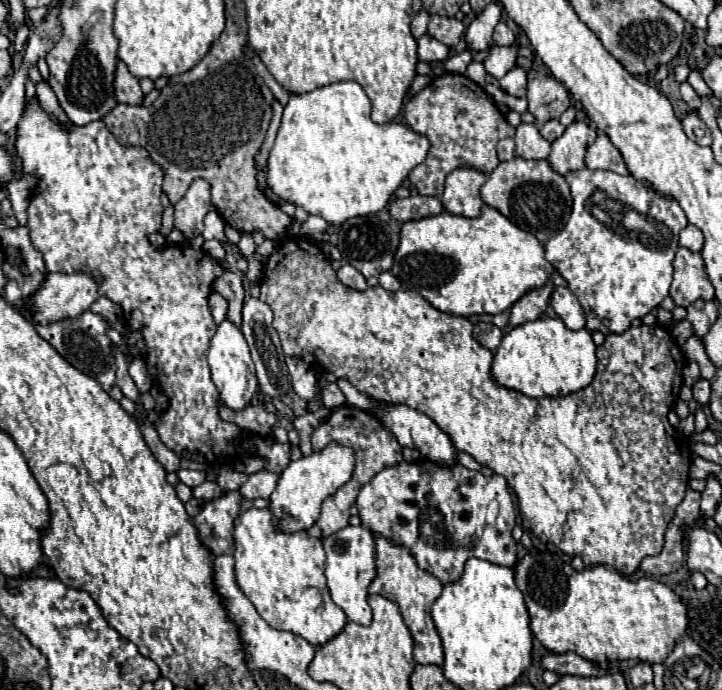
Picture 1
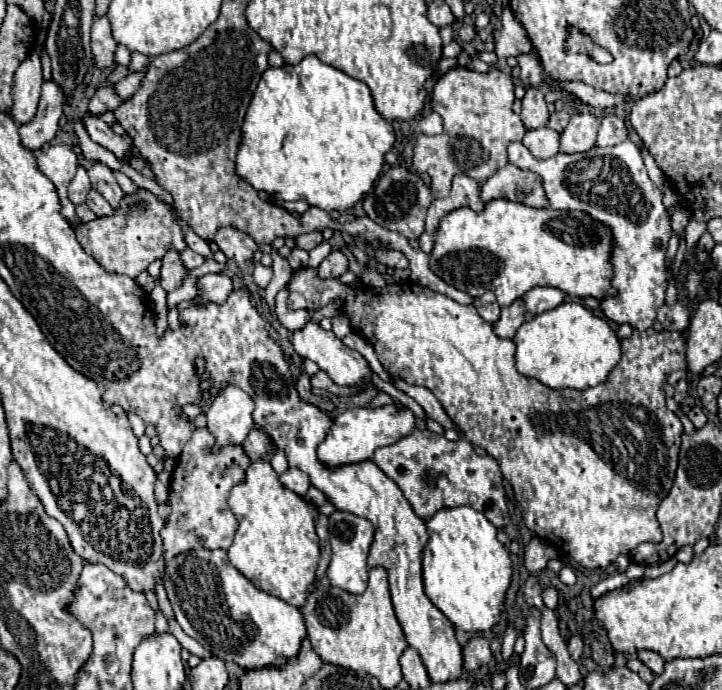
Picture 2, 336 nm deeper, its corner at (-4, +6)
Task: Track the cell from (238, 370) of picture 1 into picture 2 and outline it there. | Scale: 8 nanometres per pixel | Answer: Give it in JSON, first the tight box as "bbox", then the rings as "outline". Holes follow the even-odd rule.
{"bbox":[207,385,253,451],"outline":[[[229,385],[223,389],[221,395],[211,403],[207,417],[207,431],[215,437],[213,451],[219,451],[227,445],[241,445],[249,431],[253,429],[253,401],[251,397],[235,387]]]}

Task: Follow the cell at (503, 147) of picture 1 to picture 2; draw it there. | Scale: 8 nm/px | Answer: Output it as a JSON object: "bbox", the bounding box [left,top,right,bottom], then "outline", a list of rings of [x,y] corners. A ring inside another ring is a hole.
{"bbox":[507,139,671,329],"outline":[[[627,139],[615,147],[593,147],[573,155],[557,153],[549,159],[535,159],[519,141],[511,143],[507,151],[509,163],[541,177],[549,207],[563,211],[581,209],[611,227],[615,239],[615,251],[611,255],[615,271],[613,287],[617,289],[617,297],[603,299],[601,311],[609,321],[619,325],[629,323],[633,329],[649,329],[655,323],[657,309],[665,303],[665,291],[669,285],[665,253],[671,223],[661,201],[661,191],[651,183],[635,143]]]}

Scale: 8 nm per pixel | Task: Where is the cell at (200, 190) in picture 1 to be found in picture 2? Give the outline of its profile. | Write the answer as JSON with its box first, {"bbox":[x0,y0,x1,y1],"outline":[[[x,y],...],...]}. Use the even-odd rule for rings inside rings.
{"bbox":[75,189,185,277],"outline":[[[139,189],[133,195],[123,195],[119,207],[111,215],[101,215],[93,221],[75,227],[81,247],[95,257],[107,271],[137,277],[153,261],[163,259],[167,251],[185,251],[185,233],[175,219],[171,219],[171,205],[157,199],[151,191]]]}

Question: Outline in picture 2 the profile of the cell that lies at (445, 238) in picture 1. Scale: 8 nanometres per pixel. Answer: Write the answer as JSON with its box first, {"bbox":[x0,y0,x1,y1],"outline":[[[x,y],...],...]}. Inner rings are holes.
{"bbox":[431,199,615,307],"outline":[[[493,199],[483,213],[461,207],[441,219],[431,253],[431,269],[445,283],[479,297],[485,291],[497,295],[501,307],[511,305],[533,287],[555,287],[571,297],[607,299],[615,295],[611,285],[613,233],[607,225],[583,211],[533,209],[507,199]]]}

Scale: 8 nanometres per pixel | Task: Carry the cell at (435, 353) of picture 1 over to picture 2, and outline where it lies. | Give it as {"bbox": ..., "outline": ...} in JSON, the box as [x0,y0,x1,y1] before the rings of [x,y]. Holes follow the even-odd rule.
{"bbox":[287,269,687,569],"outline":[[[299,269],[295,271],[289,287],[289,299],[287,305],[289,309],[307,309],[307,311],[315,311],[319,307],[325,307],[329,301],[333,299],[341,299],[345,303],[345,315],[351,319],[351,325],[359,331],[363,331],[363,335],[373,343],[381,365],[391,373],[397,375],[401,379],[405,379],[407,383],[413,385],[423,385],[427,389],[431,389],[435,393],[435,397],[439,397],[443,409],[447,411],[447,415],[453,419],[453,423],[465,433],[465,439],[471,441],[477,447],[483,447],[503,469],[503,477],[511,483],[513,493],[517,503],[521,505],[523,511],[523,519],[525,525],[539,537],[549,539],[551,545],[555,545],[559,551],[563,551],[565,555],[573,557],[579,565],[595,569],[601,567],[605,569],[609,563],[613,563],[621,553],[629,553],[631,549],[635,549],[639,543],[651,541],[651,543],[659,543],[661,541],[661,529],[659,529],[659,521],[655,517],[655,511],[659,507],[659,503],[667,497],[673,479],[675,479],[675,469],[677,469],[677,455],[679,455],[679,445],[681,445],[681,433],[683,433],[683,425],[679,421],[679,417],[669,411],[665,407],[665,393],[661,389],[661,385],[667,383],[677,383],[679,379],[687,377],[687,357],[685,357],[685,341],[681,339],[681,333],[677,331],[659,331],[655,333],[655,329],[645,329],[645,331],[633,331],[633,335],[629,339],[621,339],[621,361],[619,365],[611,371],[609,379],[605,383],[599,383],[597,387],[589,387],[585,391],[575,391],[575,389],[551,389],[547,385],[543,385],[541,381],[533,379],[533,377],[525,377],[515,369],[515,343],[511,339],[501,339],[493,333],[493,325],[483,321],[477,313],[477,309],[473,305],[461,305],[453,299],[449,299],[447,295],[435,293],[427,287],[419,287],[417,283],[401,283],[401,285],[387,285],[383,289],[373,289],[373,287],[357,287],[357,289],[349,289],[345,283],[341,283],[339,279],[319,279],[317,277],[317,269]],[[627,437],[629,437],[629,479],[627,479]]]}

